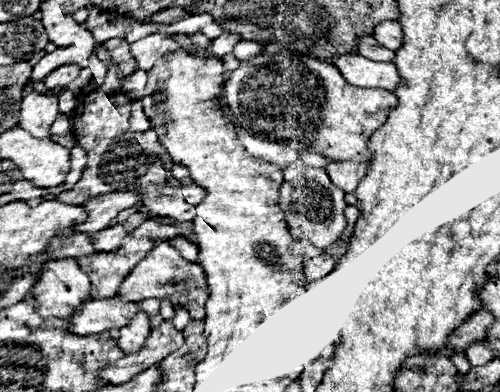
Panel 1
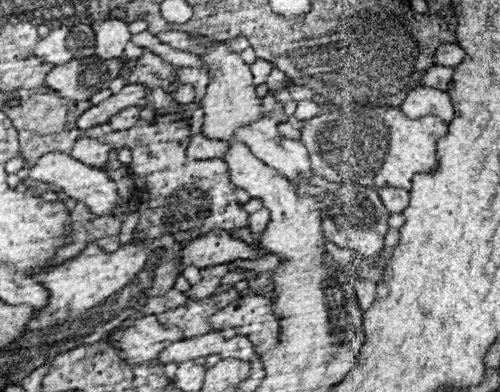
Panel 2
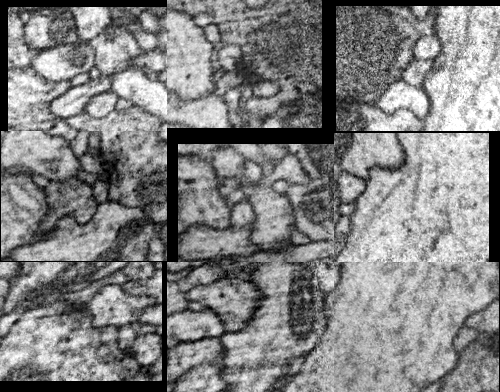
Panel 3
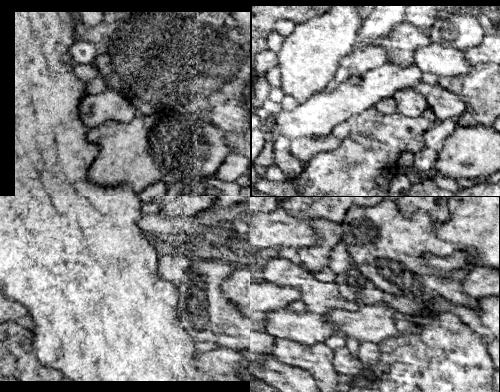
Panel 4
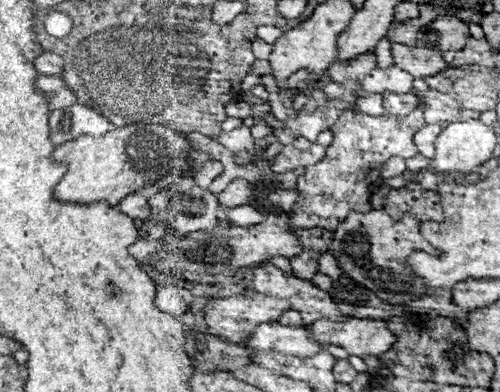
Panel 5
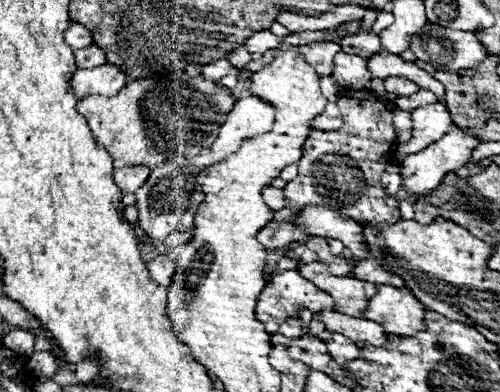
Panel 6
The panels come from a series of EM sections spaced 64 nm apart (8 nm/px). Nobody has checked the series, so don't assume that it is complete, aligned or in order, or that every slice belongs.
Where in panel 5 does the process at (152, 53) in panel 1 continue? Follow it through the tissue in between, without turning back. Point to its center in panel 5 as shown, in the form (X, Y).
(348, 77)

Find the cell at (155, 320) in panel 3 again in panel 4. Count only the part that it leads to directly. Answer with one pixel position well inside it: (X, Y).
(307, 329)

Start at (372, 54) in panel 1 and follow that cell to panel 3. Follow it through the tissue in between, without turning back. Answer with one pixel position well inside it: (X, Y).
(414, 75)

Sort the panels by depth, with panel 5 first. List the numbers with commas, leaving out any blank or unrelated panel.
5, 4, 3, 2, 6, 1

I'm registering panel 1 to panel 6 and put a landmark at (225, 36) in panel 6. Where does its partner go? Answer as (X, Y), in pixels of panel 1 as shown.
(231, 20)

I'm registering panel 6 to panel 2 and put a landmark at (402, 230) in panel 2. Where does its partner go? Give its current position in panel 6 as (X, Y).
(126, 210)

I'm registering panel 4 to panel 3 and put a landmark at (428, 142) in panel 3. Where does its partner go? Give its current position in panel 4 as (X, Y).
(74, 151)

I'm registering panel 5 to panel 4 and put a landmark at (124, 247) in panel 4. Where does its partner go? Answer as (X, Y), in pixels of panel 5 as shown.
(121, 279)

